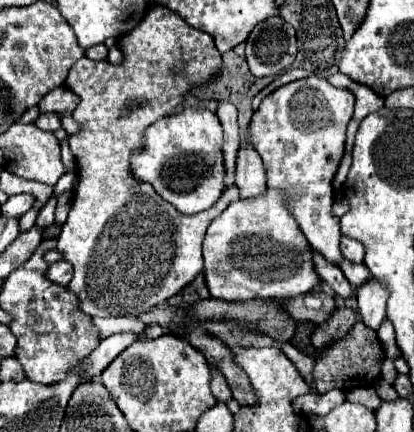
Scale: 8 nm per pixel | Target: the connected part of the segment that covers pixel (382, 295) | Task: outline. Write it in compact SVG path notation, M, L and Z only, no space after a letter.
M369 280L357 290L357 302L363 324L371 330L379 330L381 322L385 320L387 290L377 280Z

